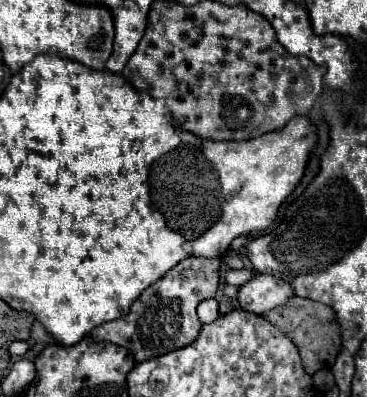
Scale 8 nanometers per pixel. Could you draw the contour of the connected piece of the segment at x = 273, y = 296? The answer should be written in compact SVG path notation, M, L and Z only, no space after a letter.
M254 274L238 288L240 308L254 314L264 314L266 310L282 306L282 302L286 302L290 296L294 296L294 292L282 278L266 274Z

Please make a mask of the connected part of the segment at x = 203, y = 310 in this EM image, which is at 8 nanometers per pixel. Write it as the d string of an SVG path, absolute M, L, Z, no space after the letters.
M214 298L210 300L204 300L200 306L198 306L198 318L200 322L208 324L208 322L214 322L218 318L218 302Z

